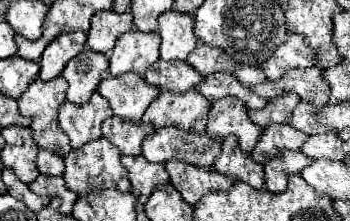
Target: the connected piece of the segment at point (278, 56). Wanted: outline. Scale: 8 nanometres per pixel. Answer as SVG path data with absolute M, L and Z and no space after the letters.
M289 34L289 38L277 46L277 50L263 62L263 72L269 80L277 80L291 66L315 66L313 52L305 46L305 40L299 34Z

